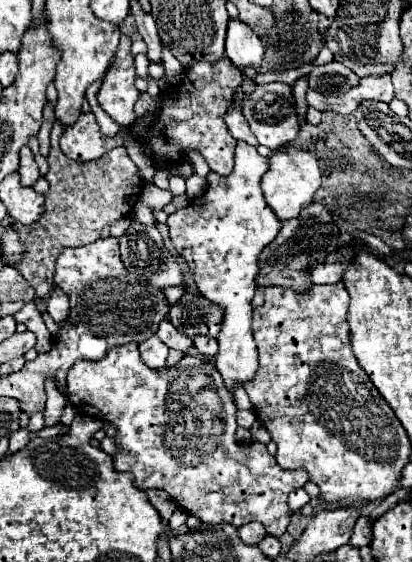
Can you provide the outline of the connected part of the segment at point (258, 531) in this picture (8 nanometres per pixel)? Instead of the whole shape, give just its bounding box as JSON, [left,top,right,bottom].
[239,522,265,546]

